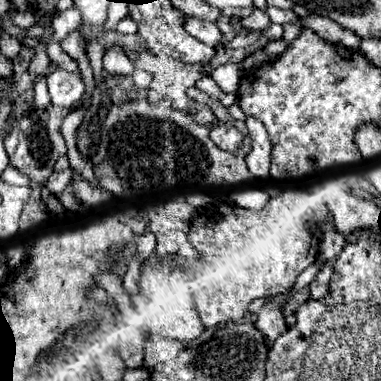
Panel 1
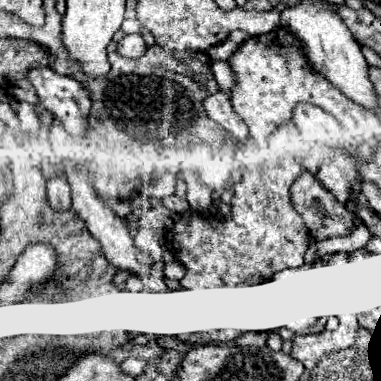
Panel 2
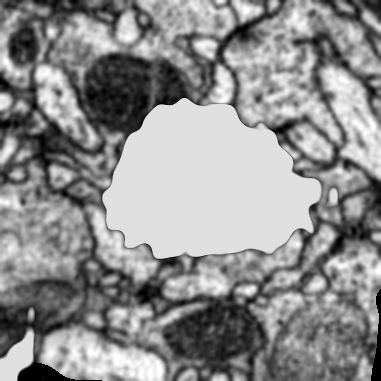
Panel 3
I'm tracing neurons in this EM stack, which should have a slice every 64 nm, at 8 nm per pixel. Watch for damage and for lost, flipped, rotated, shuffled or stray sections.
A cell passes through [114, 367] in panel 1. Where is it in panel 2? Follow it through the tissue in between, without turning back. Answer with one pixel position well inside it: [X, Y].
[131, 367]

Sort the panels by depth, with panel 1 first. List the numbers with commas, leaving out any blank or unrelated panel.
1, 3, 2

